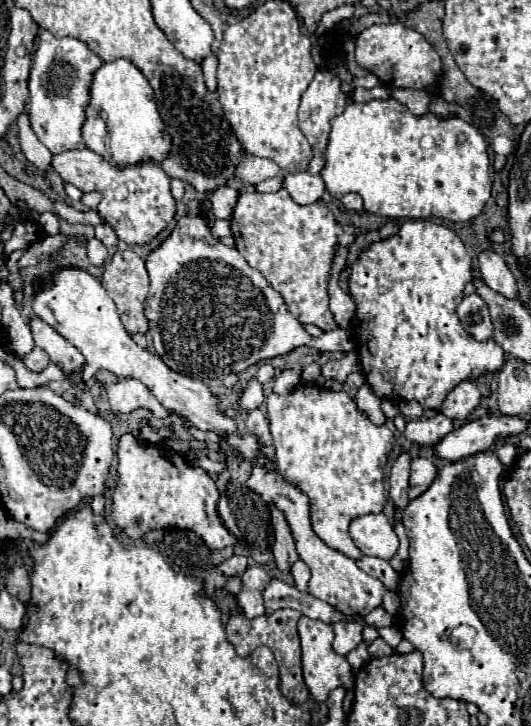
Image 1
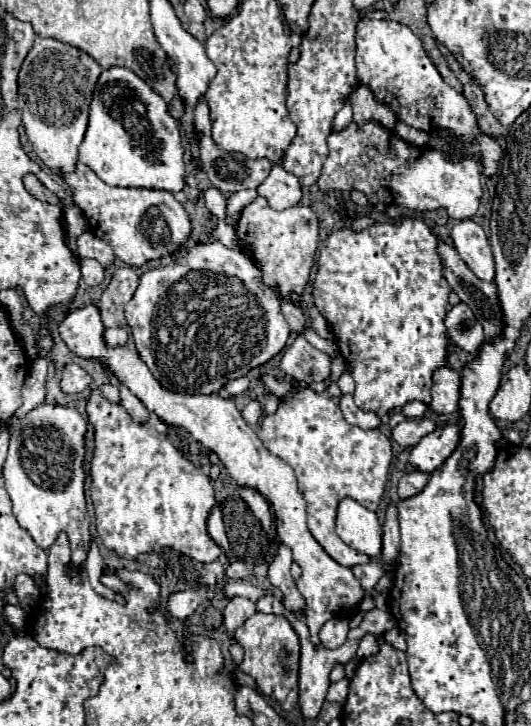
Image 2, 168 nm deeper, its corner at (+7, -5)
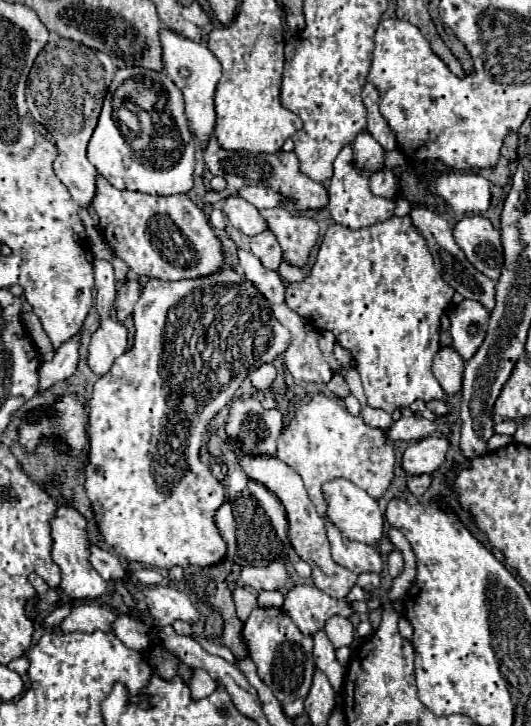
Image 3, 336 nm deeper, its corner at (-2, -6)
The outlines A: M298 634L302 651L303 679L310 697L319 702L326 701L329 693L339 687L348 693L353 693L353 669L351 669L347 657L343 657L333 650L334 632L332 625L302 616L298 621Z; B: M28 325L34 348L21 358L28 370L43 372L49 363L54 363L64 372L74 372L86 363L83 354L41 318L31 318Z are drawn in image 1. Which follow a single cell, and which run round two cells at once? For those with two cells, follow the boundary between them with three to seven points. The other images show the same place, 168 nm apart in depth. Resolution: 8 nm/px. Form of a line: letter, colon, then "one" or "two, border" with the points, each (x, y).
A: one
B: two, border (34, 346), (40, 347), (52, 362)

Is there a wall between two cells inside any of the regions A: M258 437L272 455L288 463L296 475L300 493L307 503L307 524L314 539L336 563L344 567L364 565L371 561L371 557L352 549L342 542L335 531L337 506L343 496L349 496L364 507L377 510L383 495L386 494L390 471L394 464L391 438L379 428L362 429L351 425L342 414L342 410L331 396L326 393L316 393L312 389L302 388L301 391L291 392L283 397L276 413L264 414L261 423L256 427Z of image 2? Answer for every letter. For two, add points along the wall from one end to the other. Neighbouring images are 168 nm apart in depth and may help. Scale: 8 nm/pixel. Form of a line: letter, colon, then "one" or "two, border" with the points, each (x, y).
A: one

